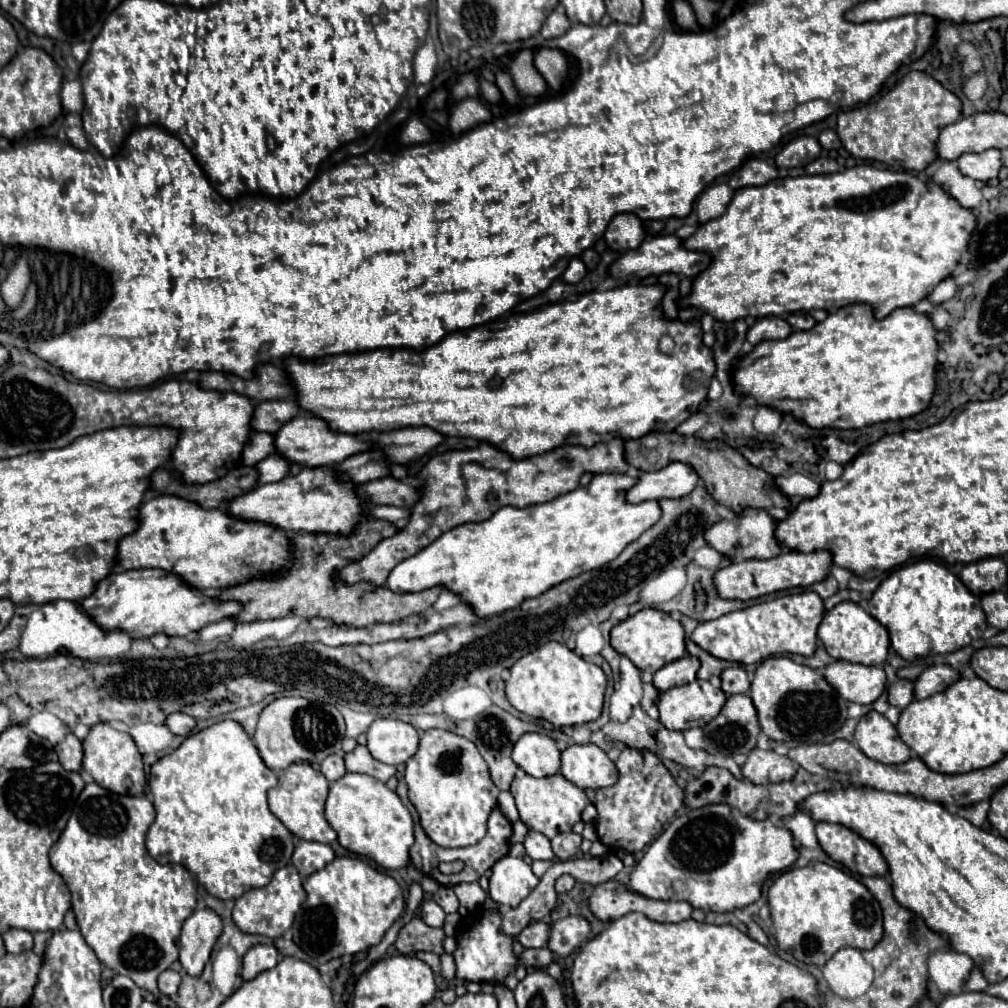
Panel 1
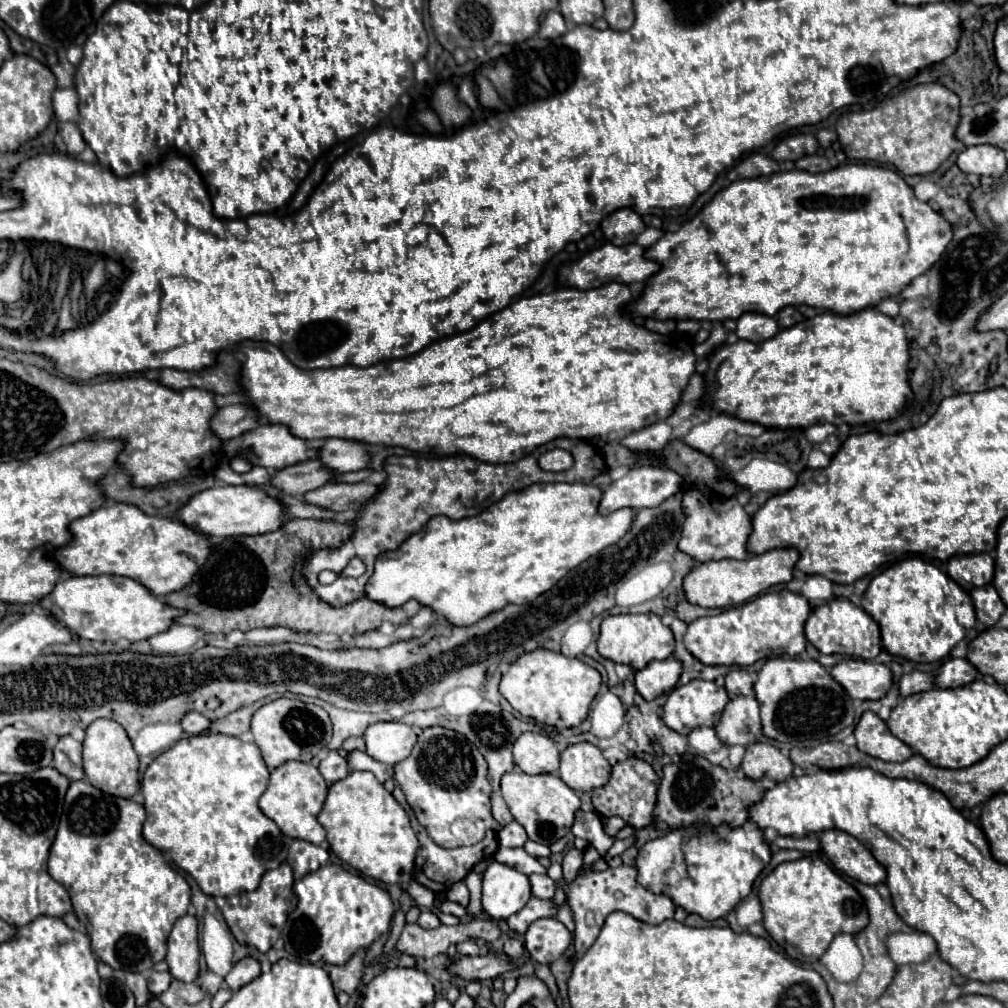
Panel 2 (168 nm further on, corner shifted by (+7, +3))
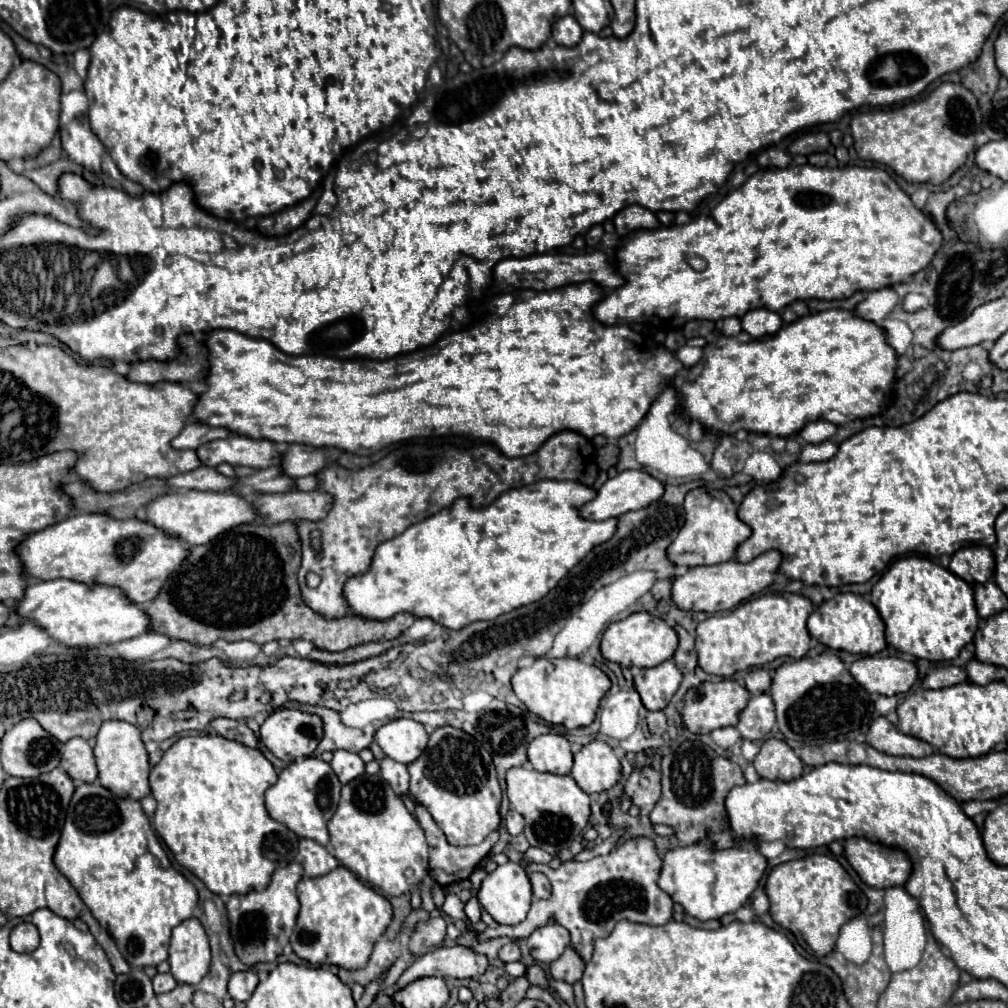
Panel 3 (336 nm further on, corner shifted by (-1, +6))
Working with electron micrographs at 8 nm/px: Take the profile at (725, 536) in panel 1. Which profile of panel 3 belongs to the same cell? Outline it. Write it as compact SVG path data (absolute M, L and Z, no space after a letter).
M694 488L688 492L686 522L680 528L676 540L668 546L668 560L676 566L712 566L734 558L736 546L750 536L750 528L736 516L736 506L724 490Z

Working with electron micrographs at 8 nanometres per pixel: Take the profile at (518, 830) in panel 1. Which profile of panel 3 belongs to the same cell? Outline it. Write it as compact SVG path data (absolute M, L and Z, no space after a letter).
M452 726L436 728L422 756L408 764L410 796L422 804L454 846L480 844L492 830L498 830L502 790L490 754L464 730Z

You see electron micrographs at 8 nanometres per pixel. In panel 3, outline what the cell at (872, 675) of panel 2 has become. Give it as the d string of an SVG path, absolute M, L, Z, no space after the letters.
M864 656L850 666L850 672L866 692L884 696L908 692L918 678L916 664L898 656Z

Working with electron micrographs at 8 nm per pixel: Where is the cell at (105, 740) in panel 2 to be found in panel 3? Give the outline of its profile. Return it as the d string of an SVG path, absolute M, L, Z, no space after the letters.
M120 720L104 722L100 726L98 736L96 736L94 756L96 756L96 762L98 762L98 780L114 796L142 800L144 796L150 794L148 752L144 748L142 738L140 738L140 730L134 724L120 722Z

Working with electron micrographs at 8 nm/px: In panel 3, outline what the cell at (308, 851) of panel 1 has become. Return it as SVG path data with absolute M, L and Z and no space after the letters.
M300 840L300 852L296 856L296 862L304 866L306 876L324 876L332 872L332 868L338 866L338 860L318 842L314 840Z

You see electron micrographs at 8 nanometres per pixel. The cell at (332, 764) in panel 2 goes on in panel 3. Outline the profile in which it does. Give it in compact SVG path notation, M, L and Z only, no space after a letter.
M336 750L330 764L332 764L332 770L336 772L336 776L340 778L342 784L364 774L364 766L366 766L358 754L348 752L348 750Z

